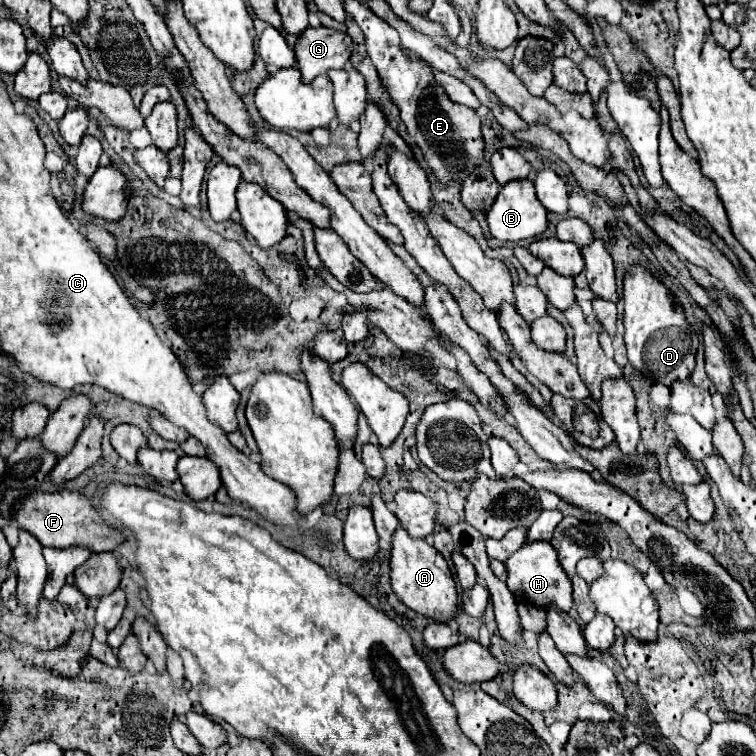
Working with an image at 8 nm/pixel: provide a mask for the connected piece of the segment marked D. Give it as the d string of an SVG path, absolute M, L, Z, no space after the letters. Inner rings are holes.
M633 266L623 282L623 324L627 356L635 370L651 382L671 386L675 380L687 380L695 368L695 352L699 346L697 332L685 320L683 310L675 304L669 290L651 276L649 270Z

